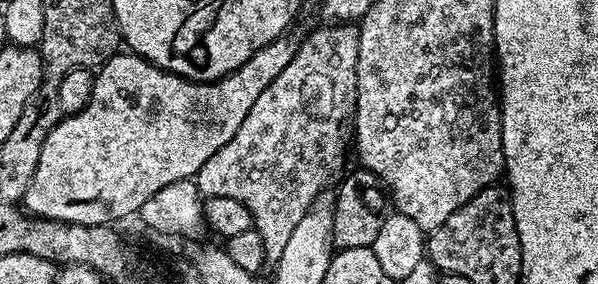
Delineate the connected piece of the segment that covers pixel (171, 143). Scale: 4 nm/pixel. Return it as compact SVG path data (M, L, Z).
M282 35L278 39L272 40L266 46L262 46L262 50L255 52L249 60L242 62L242 66L238 66L238 70L234 70L217 80L203 82L176 76L172 72L167 72L165 68L151 64L146 58L136 55L131 50L117 51L115 56L110 57L105 64L95 69L92 77L90 100L86 102L83 110L61 117L59 123L46 136L46 141L42 144L42 152L39 154L38 166L35 167L35 172L31 176L30 185L27 186L22 201L25 211L39 218L66 221L66 223L78 225L85 224L86 226L111 225L116 222L112 220L124 220L127 216L135 217L143 203L158 193L158 190L162 190L164 186L179 180L193 179L196 172L202 170L202 166L206 166L206 161L212 155L218 154L218 150L222 150L222 146L226 146L226 142L230 142L230 138L234 138L234 134L238 134L238 126L242 126L246 114L250 114L250 106L254 106L258 94L262 94L262 90L266 90L266 86L270 86L270 82L274 82L274 78L278 78L278 74L282 74L282 70L286 70L286 66L290 66L290 58L294 58L298 44L295 39L293 41L288 39L287 35Z

